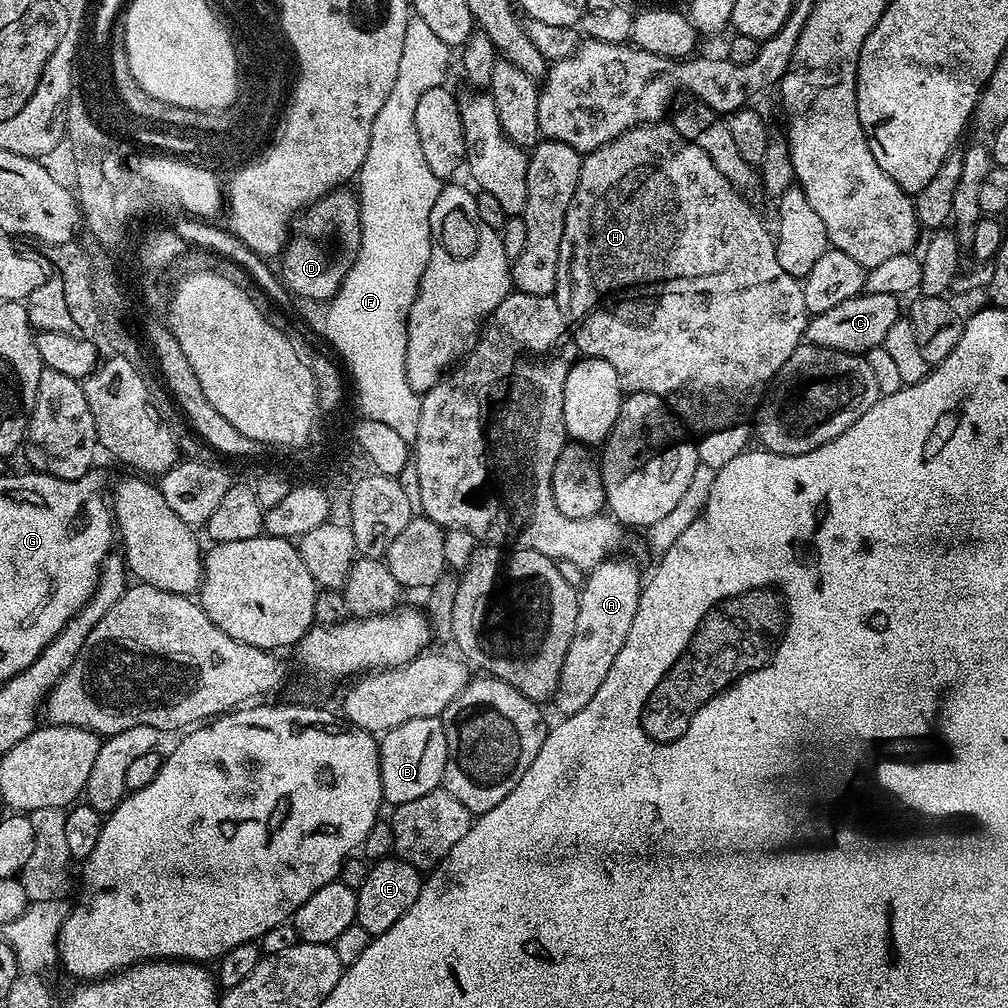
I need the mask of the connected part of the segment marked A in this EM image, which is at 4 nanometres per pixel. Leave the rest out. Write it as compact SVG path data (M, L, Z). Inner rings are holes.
M620 558L601 560L600 565L591 569L579 589L578 622L574 622L574 638L570 638L570 650L562 662L558 686L554 693L556 708L561 717L573 716L594 698L598 686L602 686L630 626L634 614L638 614L638 602L642 587L642 575L636 568L623 564Z

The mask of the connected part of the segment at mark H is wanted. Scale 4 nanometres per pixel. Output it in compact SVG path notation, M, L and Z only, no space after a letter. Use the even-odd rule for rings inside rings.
M671 123L641 124L583 157L578 186L566 210L562 246L558 254L558 278L554 295L577 349L584 356L610 362L610 366L614 366L614 371L618 373L621 389L625 393L645 392L662 398L695 444L697 461L715 469L726 466L726 462L738 458L738 454L749 447L748 435L751 437L754 432L754 413L766 389L782 370L786 358L790 358L790 354L794 354L794 350L805 339L810 319L803 283L778 266L773 233L769 225L767 228L760 221L759 214L752 209L750 201L744 200L744 196L741 189L722 178L721 171L714 166L714 162L710 162L706 150L686 142L686 138L674 131Z

